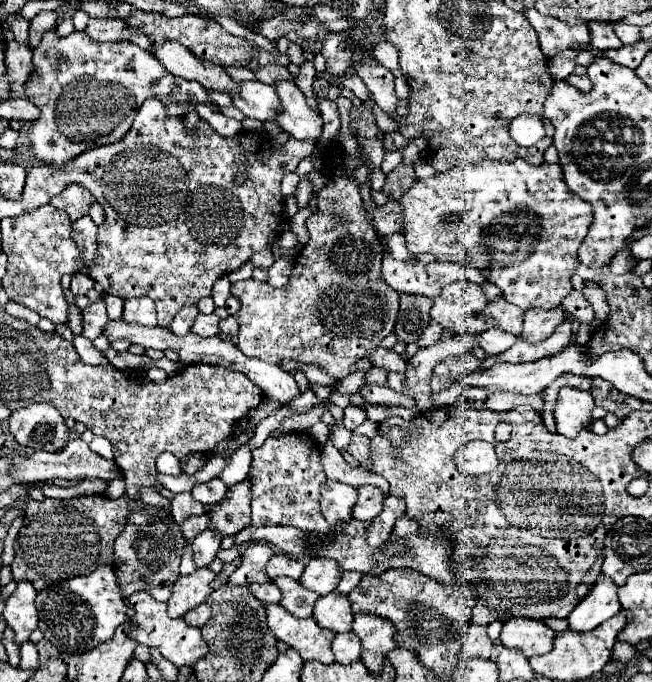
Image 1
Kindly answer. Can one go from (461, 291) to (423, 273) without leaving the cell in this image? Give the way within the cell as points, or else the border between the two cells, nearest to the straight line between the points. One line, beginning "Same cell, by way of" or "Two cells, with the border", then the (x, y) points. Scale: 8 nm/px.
Two cells, with the border (434, 299), (441, 295), (445, 286), (455, 282), (469, 281), (476, 285), (481, 285)

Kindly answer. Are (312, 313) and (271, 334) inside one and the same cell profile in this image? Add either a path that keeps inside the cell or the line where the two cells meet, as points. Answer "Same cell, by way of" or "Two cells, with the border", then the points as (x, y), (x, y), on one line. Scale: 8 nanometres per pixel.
Same cell, by way of (294, 331)

